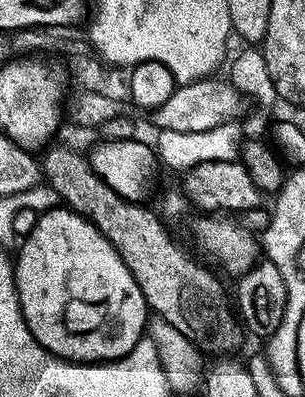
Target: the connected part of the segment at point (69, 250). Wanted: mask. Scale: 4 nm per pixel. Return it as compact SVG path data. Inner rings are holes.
M69 207L47 209L45 213L39 216L36 227L24 238L21 245L22 250L19 251L18 257L16 253L18 301L22 304L22 314L28 323L28 327L32 331L34 340L40 342L40 344L45 347L47 353L52 353L55 357L69 359L75 363L94 363L99 359L127 357L132 351L132 347L136 347L136 343L143 340L144 330L148 325L146 300L140 295L140 287L136 287L136 283L132 279L128 267L124 267L120 255L116 255L112 243L108 239L104 239L104 235L100 235L100 231L91 221L87 221L86 218L81 217Z

